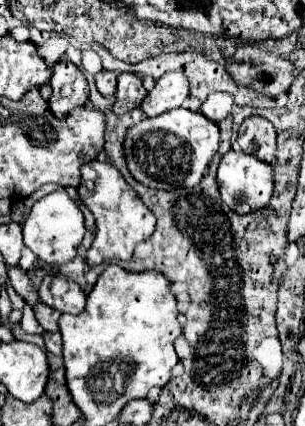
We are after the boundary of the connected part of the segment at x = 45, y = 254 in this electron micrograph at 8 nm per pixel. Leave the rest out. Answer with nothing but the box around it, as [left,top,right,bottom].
[23,190,85,266]

